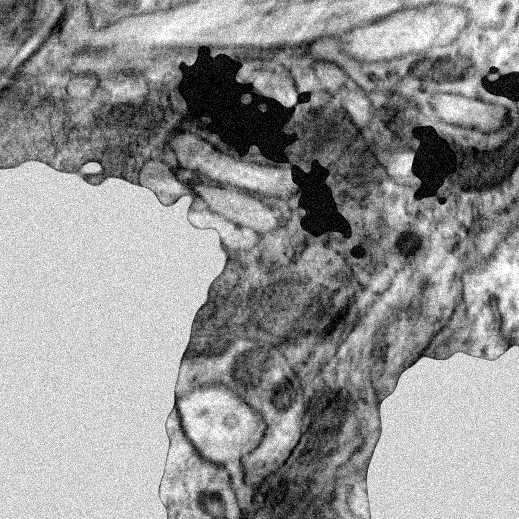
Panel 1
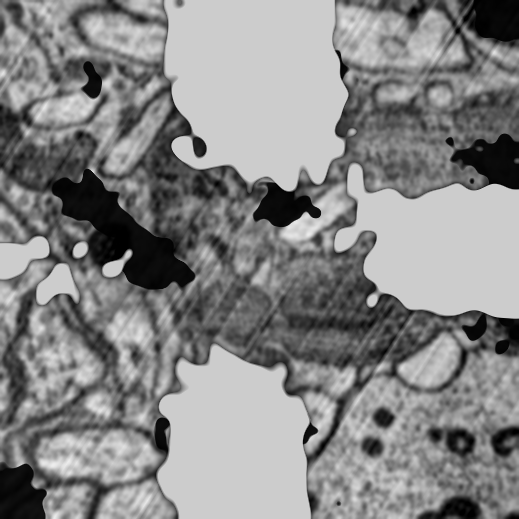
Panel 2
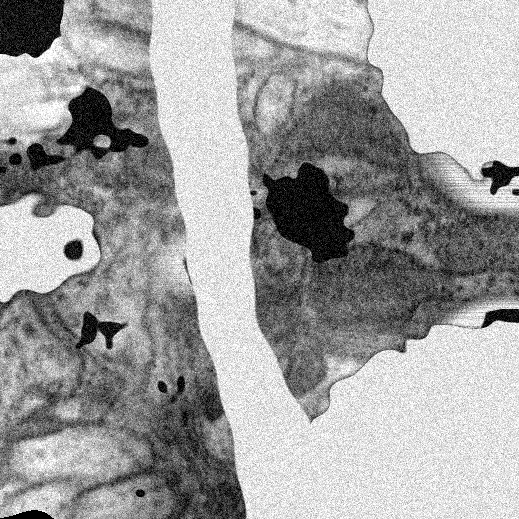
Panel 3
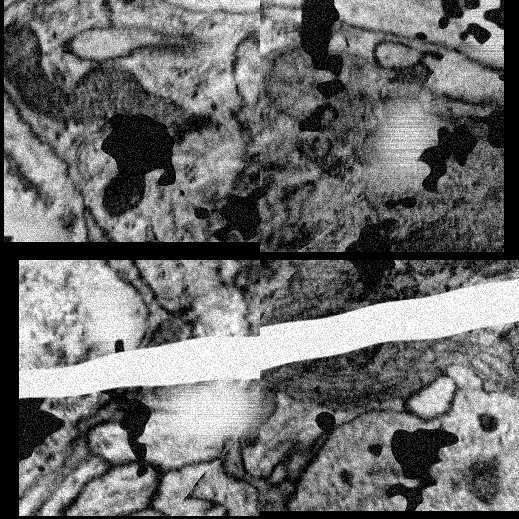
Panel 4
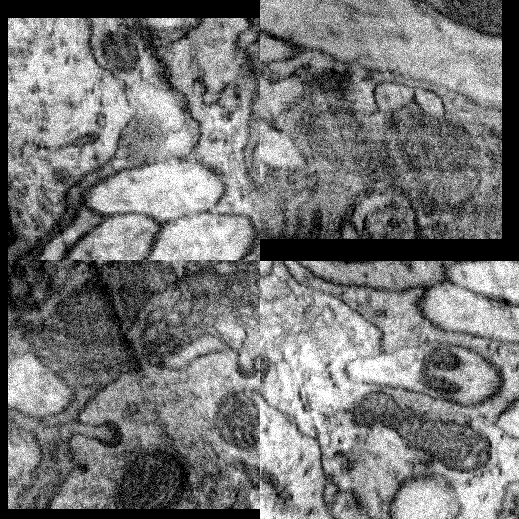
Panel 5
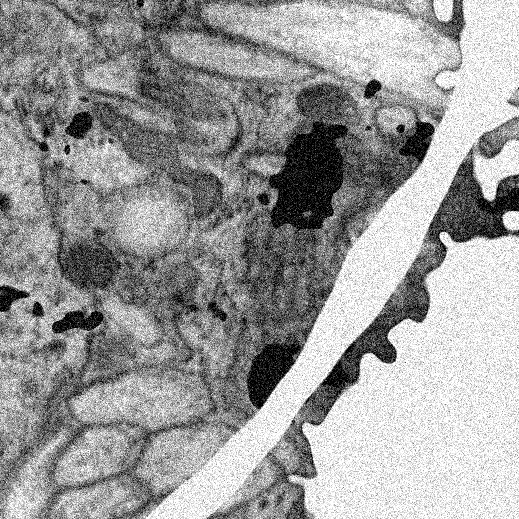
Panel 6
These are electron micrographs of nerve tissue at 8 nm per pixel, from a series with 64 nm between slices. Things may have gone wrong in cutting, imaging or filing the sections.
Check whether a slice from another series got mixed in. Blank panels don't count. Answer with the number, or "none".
none

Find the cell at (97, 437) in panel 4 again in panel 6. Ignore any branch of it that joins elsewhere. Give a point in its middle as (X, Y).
(153, 399)

